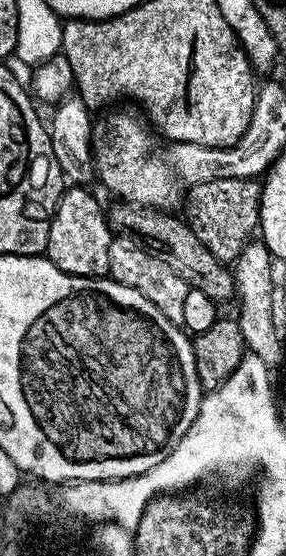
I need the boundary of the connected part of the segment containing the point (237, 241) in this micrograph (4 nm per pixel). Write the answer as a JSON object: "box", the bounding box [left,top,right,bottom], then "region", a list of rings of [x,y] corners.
{"box":[186,178,261,263],"region":[[[255,178],[220,179],[198,184],[187,191],[186,223],[194,236],[198,236],[198,240],[202,240],[202,244],[206,244],[206,248],[210,248],[220,262],[235,263],[244,246],[253,241],[260,224],[261,187]]]}

